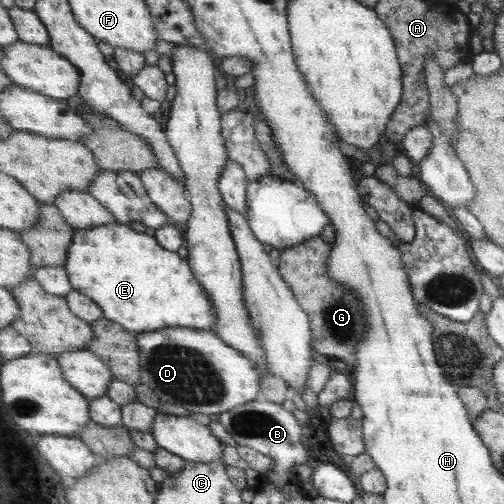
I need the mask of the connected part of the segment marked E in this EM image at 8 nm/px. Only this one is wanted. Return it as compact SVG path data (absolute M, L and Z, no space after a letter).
M113 223L75 230L65 267L73 288L92 298L103 309L105 318L119 323L131 333L152 333L173 327L209 331L216 325L215 306L196 279L188 259L163 248L154 235L136 232L129 225Z

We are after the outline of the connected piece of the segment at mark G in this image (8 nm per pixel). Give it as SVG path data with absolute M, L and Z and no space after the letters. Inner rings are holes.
M317 236L300 245L281 251L280 273L285 282L292 287L297 302L304 307L312 321L312 347L316 352L331 359L338 359L353 367L356 366L356 348L364 337L368 322L356 294L345 286L332 280L328 273L332 243Z

